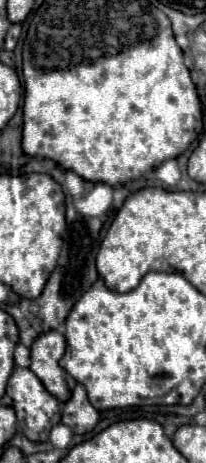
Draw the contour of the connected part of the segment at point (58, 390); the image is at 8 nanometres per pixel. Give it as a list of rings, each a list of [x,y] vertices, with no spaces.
[[[47,331],[39,335],[31,345],[29,369],[43,381],[47,391],[57,399],[69,399],[67,373],[59,367],[59,359],[65,353],[65,337],[61,331]]]

